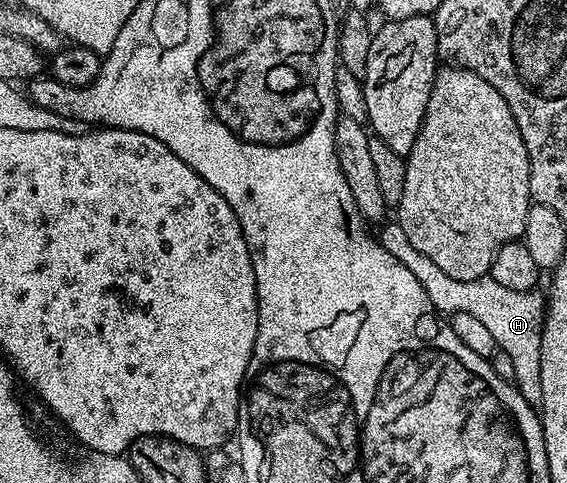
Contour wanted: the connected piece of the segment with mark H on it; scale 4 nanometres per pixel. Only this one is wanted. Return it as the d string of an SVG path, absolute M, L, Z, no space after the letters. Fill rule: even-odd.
M388 220L379 227L378 240L390 256L402 260L418 284L426 288L426 296L430 304L434 304L437 312L444 316L451 316L458 312L468 312L494 336L496 348L506 352L514 363L514 385L520 389L524 399L538 408L542 404L542 332L544 331L544 315L546 313L546 298L539 289L527 290L526 292L513 292L498 284L490 276L478 280L454 280L454 276L446 276L430 256L422 256L414 244L402 232L399 221ZM381 229L381 230L380 230Z

